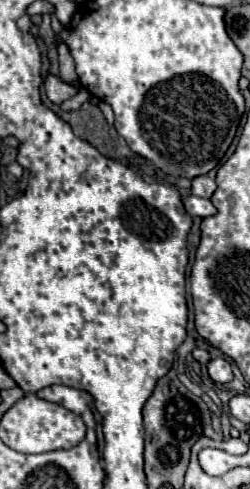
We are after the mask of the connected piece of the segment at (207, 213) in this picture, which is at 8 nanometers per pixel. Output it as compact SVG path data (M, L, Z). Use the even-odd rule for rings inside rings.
M191 195L191 197L185 199L185 209L187 209L189 215L201 217L201 219L203 219L203 217L211 217L211 215L217 213L217 209L213 207L213 203L211 203L209 199L195 197L195 195Z

